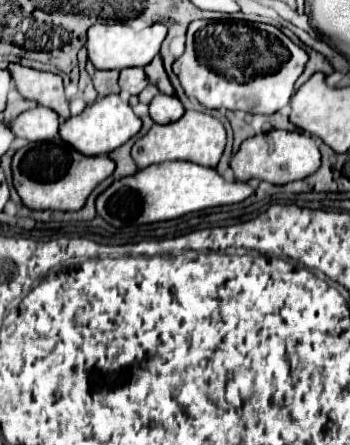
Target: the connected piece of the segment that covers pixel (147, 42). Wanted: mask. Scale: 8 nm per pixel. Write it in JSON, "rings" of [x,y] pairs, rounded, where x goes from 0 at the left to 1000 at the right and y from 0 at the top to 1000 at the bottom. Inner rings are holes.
{"rings":[[[271,54],[249,67],[249,112],[254,112],[254,135],[271,144],[283,157],[351,157],[374,148],[420,148],[460,112],[460,99],[477,81],[477,58],[466,54],[437,54],[414,67],[380,67],[363,54]]]}

